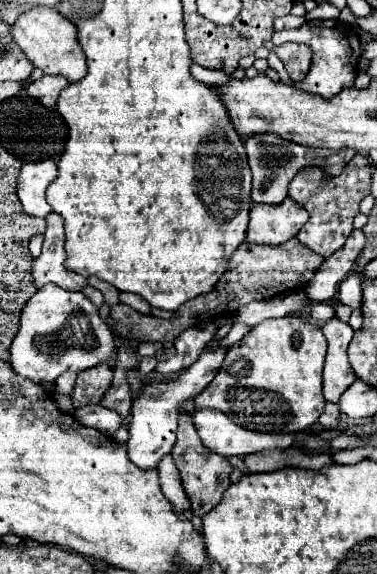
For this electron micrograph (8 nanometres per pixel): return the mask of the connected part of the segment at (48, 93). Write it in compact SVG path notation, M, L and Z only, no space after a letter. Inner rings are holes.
M45 75L39 81L33 81L27 85L27 93L35 99L39 99L45 107L55 107L59 93L69 85L65 77L55 77L55 75Z

